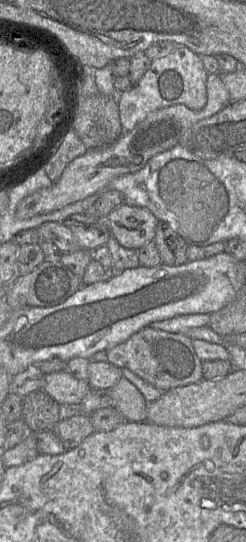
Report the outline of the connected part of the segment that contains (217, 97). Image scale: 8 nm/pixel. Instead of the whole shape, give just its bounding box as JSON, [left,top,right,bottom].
[16,74,230,220]

